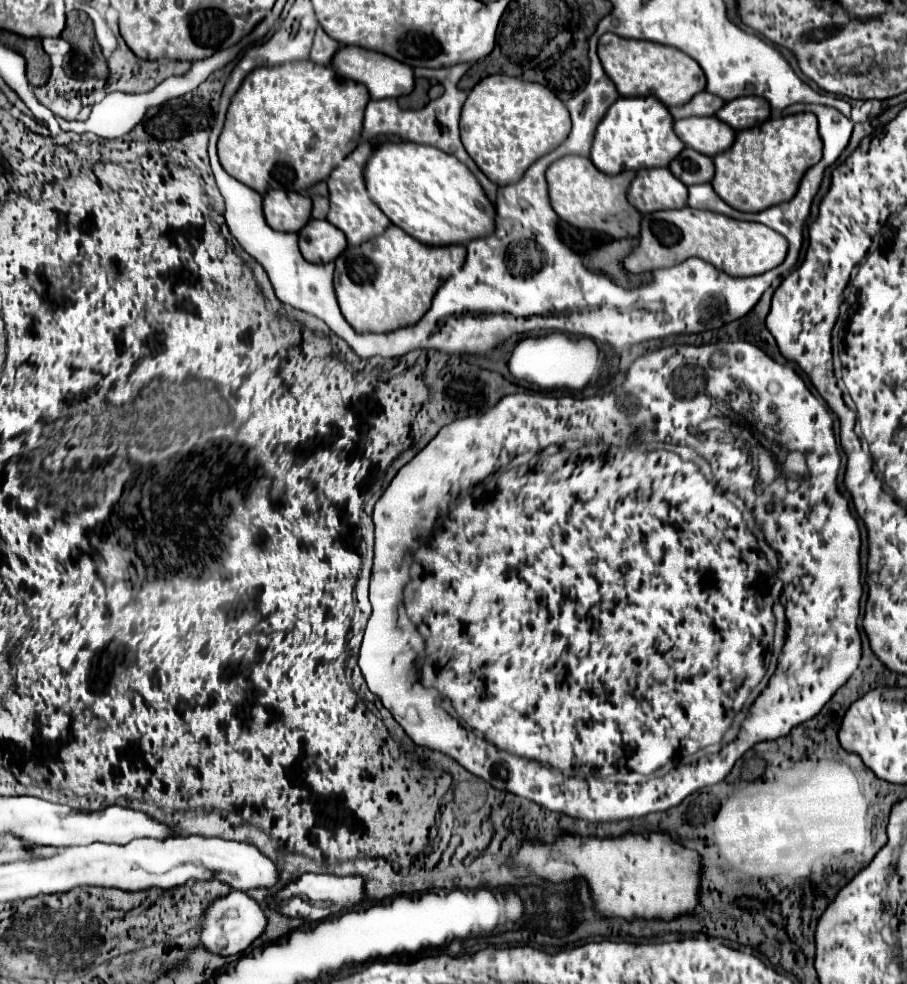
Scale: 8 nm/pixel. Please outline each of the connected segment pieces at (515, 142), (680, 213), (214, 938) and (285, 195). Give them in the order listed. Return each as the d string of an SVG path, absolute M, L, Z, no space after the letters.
M505 74L483 78L469 92L459 124L467 154L497 186L517 182L535 160L557 148L571 132L569 110L551 90Z
M685 206L681 210L645 214L641 220L639 246L623 260L623 266L633 274L641 274L663 266L669 268L695 256L705 262L713 262L715 268L721 268L731 276L753 276L779 266L785 260L785 254L787 240L763 224L739 222L725 214Z
M229 892L225 898L217 900L207 910L207 916L203 922L203 932L201 932L201 942L207 950L217 952L221 956L241 954L267 932L267 924L269 924L267 912L257 900L249 898L243 892Z
M271 188L263 196L263 212L273 230L299 232L311 218L311 198Z

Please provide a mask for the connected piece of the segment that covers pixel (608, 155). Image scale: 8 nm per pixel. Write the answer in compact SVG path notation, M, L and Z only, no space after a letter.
M655 96L619 98L601 118L591 146L593 164L605 174L619 174L623 170L641 170L653 166L667 166L685 144L673 132L673 118L665 104Z

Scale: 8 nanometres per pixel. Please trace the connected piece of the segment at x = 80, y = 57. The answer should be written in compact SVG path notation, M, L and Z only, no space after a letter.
M71 10L67 14L67 26L61 32L61 38L71 44L71 50L63 60L63 70L71 78L107 78L107 60L101 54L91 20L85 12Z

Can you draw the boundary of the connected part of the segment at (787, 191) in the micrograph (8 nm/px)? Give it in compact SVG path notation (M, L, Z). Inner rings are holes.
M811 112L767 122L737 132L733 146L713 158L715 176L713 190L733 208L743 212L759 212L795 196L797 186L813 164L821 158L821 138L817 134L817 118Z

